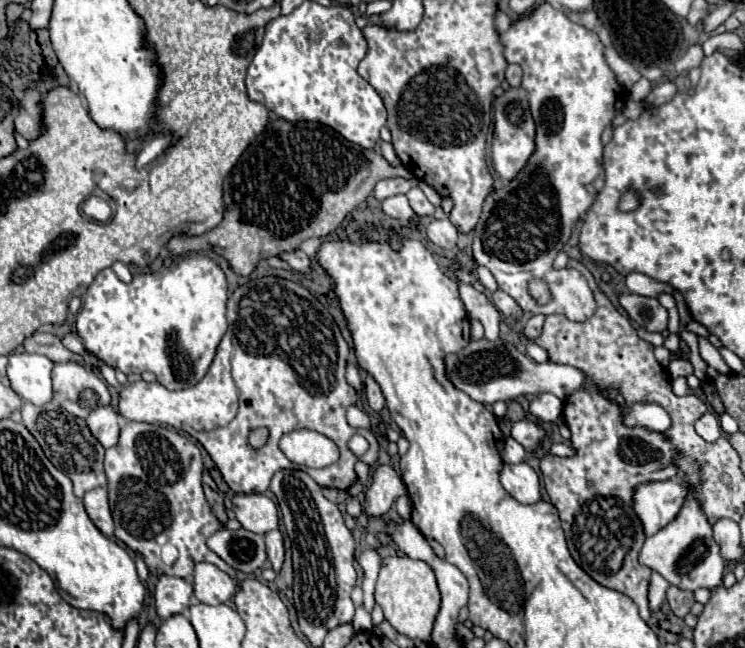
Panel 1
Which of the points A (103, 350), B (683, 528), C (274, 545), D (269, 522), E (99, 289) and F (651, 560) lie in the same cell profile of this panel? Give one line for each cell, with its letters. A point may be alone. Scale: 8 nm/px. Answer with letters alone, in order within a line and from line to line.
A E
B F
C
D

